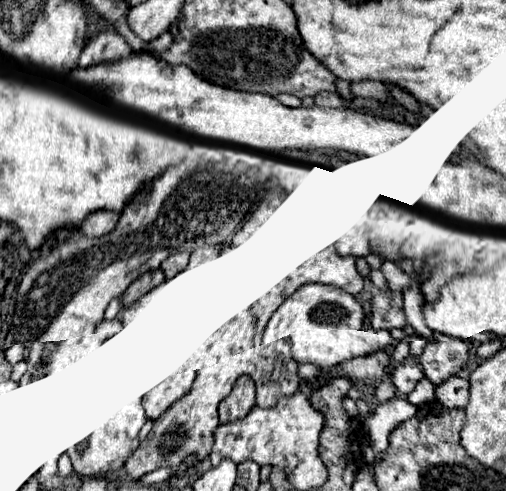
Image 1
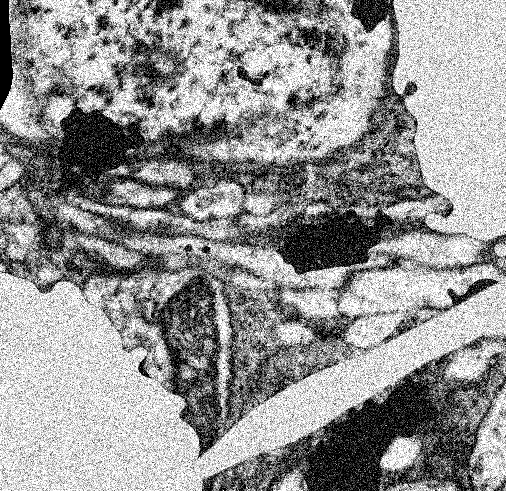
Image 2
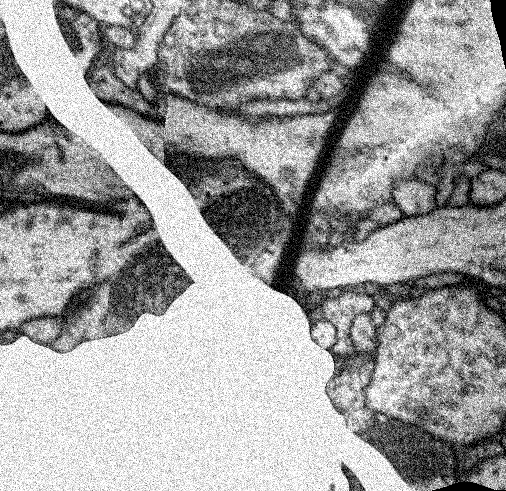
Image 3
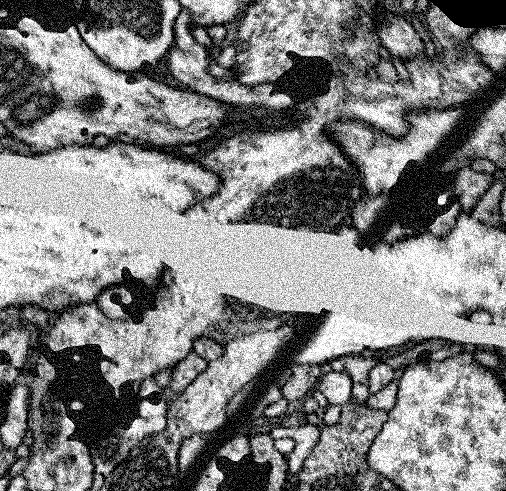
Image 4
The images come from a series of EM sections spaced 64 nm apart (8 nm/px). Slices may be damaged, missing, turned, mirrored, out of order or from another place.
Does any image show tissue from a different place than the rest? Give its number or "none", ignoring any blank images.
2

